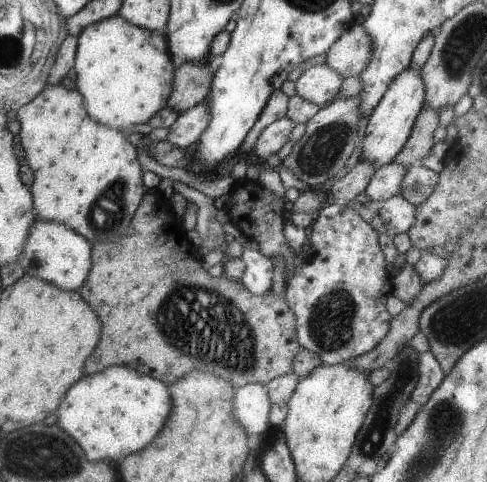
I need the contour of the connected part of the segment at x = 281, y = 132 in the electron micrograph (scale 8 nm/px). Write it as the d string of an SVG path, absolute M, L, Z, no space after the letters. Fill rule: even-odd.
M284 116L268 125L253 145L255 154L267 159L270 155L278 153L279 149L289 141L288 137L297 124L292 118Z

